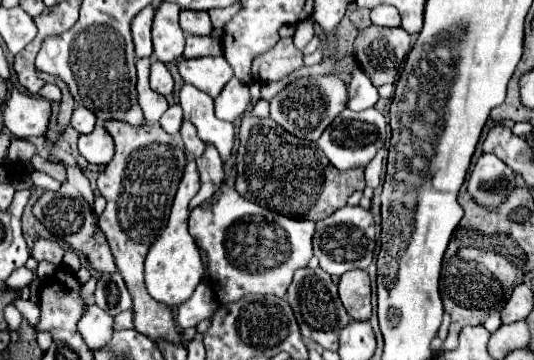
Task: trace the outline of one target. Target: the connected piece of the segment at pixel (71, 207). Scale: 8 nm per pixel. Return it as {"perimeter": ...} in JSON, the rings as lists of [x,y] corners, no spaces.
{"perimeter":[[[62,163],[62,165],[66,167],[66,181],[62,183],[62,187],[60,187],[56,193],[54,193],[54,191],[46,191],[46,193],[34,203],[34,215],[36,215],[36,219],[38,219],[54,237],[66,241],[66,243],[72,247],[72,251],[84,255],[84,257],[88,259],[88,263],[90,263],[92,269],[96,269],[96,271],[100,271],[100,273],[116,273],[118,269],[116,269],[114,257],[112,257],[112,253],[110,253],[110,249],[108,249],[108,241],[106,241],[104,233],[102,233],[100,227],[98,227],[98,215],[94,213],[94,207],[92,207],[92,205],[94,205],[94,193],[92,193],[90,181],[88,181],[88,177],[82,173],[82,169],[80,169],[78,165],[66,165],[66,163]]]}

